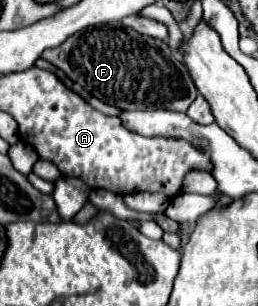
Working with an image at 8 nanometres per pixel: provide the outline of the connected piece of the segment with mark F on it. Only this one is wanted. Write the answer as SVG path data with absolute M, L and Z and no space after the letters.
M117 24L89 26L69 36L61 46L41 54L99 100L121 110L169 108L185 112L197 96L189 70L171 52L169 44Z

